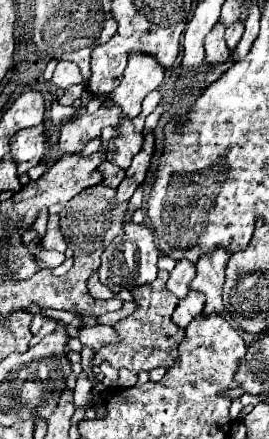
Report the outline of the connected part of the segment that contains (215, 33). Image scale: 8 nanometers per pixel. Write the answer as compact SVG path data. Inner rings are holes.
M215 25L215 29L207 35L205 53L207 53L207 63L209 65L225 63L227 57L231 57L231 51L225 43L225 25Z

